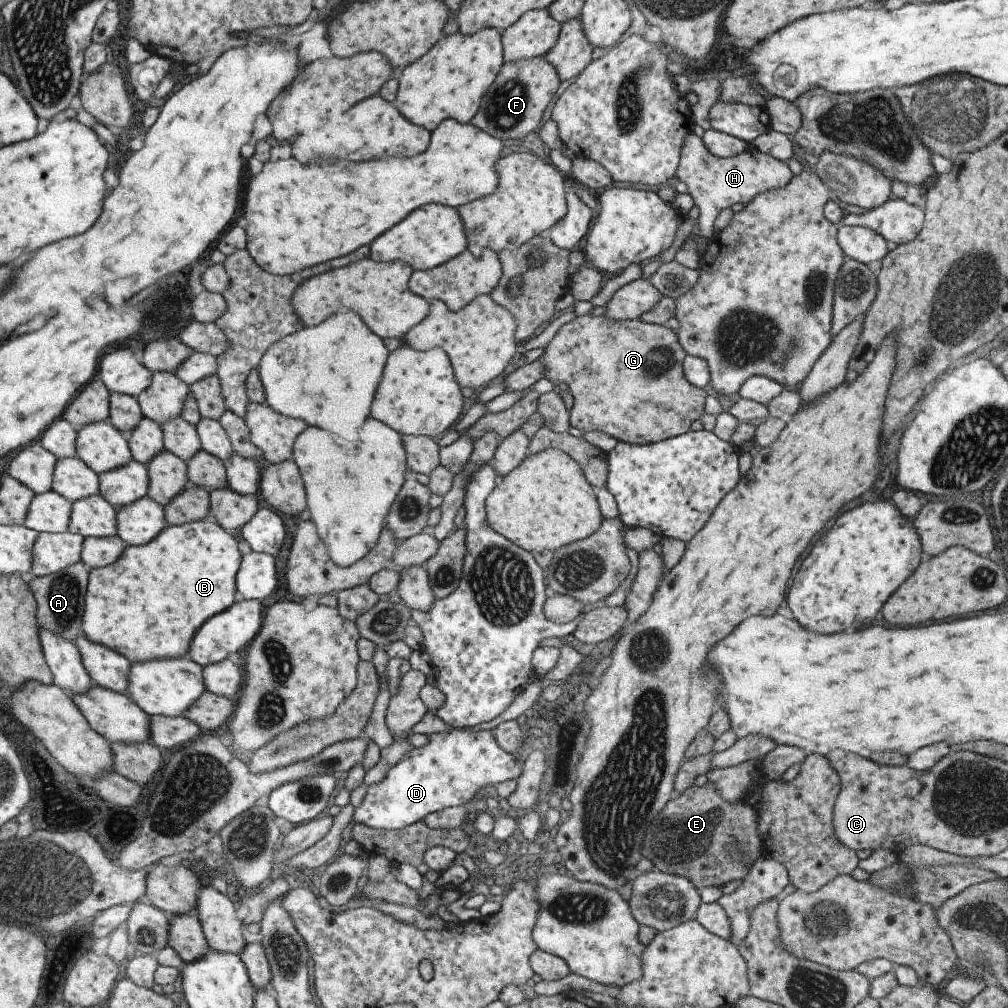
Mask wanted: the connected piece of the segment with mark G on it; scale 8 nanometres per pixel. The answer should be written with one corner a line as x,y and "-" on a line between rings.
587,314
562,325
538,359
545,367
543,376
554,384
565,382
572,394
573,405
568,412
570,426
583,433
601,431
617,440
637,445
686,433
691,422
704,413
705,392
683,378
681,362
684,355
676,333
665,324
654,325
636,319
616,321

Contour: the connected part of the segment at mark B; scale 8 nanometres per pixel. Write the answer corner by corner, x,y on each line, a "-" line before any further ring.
207,514
201,520
188,522
180,525
165,525
163,530
157,534
151,542
142,545
126,545
121,551
119,558
104,567
95,567
89,570
86,589
83,598
81,630
82,633
94,643
101,643
103,646
109,647
116,653
122,654
130,663
143,662
153,659
177,658
183,656
187,652
189,646
189,638
193,636
193,632
197,630
197,626
201,622
205,622
209,616
217,614
229,608
233,602
233,594
235,594
236,586
233,584
234,578
240,563
242,555
239,553
236,544
235,533
222,529
213,518

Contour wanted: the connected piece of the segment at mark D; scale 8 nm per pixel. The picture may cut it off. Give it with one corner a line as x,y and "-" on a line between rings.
454,728
453,732
431,734
428,743
415,747
407,757
397,762
393,769
385,775
380,783
367,787
361,804
352,812
354,823
361,823
380,831
397,831
404,826
413,824
426,814
445,807
456,807
465,804
481,786
516,779
522,771
522,759
505,752
491,731
473,732

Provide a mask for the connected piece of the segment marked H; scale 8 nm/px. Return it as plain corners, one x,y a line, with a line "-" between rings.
689,133
680,146
678,165
674,176
683,182
689,196
697,208
698,218
695,220
698,234
705,239
712,238
713,220
715,216
733,204
748,203
756,194
764,190
785,186
792,177
787,161
779,161
769,154
761,153
757,149
747,148
732,157
718,157
709,152
701,137

